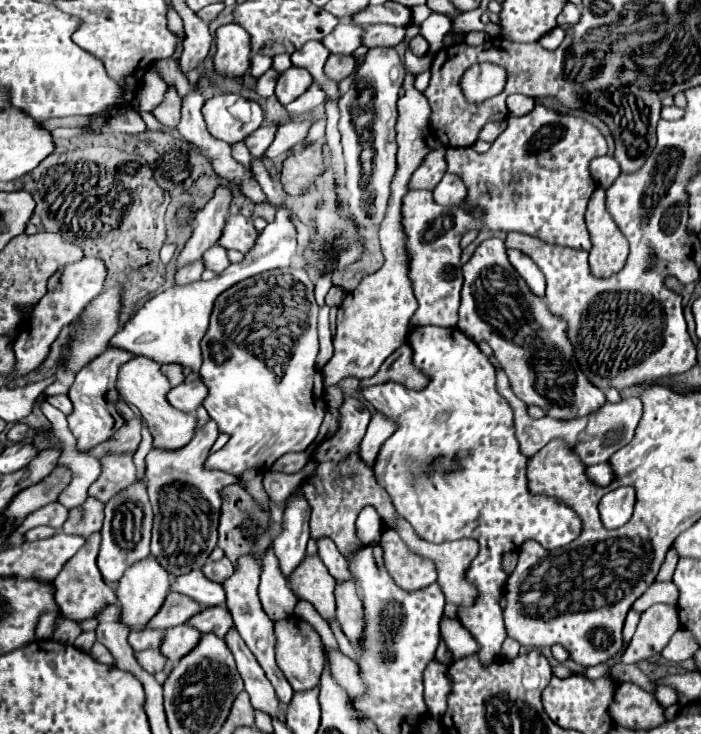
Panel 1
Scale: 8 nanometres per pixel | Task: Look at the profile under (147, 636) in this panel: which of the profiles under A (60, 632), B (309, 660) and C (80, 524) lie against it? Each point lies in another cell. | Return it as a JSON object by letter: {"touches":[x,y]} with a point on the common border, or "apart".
{"A":"apart","B":"apart","C":"apart"}

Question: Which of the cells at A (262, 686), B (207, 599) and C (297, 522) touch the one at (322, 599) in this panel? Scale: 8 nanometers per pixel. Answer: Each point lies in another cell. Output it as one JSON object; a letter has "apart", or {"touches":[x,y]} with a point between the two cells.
{"A":"apart","B":"apart","C":{"touches":[297,566]}}

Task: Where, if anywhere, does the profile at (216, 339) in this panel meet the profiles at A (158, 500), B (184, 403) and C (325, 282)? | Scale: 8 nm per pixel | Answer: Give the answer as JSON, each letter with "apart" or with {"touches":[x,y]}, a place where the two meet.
{"A":{"touches":[218,469]},"B":{"touches":[207,390]},"C":{"touches":[314,294]}}

